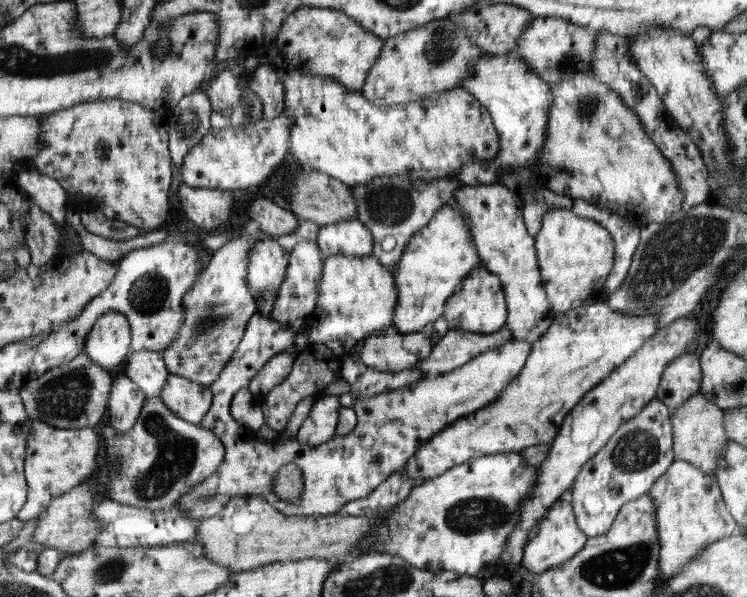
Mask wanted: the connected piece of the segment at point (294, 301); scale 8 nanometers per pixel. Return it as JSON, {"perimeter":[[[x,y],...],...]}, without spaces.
{"perimeter":[[[298,241],[289,252],[289,268],[286,269],[285,281],[279,287],[274,309],[272,310],[273,320],[278,321],[282,328],[297,331],[301,328],[304,318],[312,314],[316,309],[316,299],[318,299],[317,285],[321,278],[324,259],[317,243],[314,241]]]}

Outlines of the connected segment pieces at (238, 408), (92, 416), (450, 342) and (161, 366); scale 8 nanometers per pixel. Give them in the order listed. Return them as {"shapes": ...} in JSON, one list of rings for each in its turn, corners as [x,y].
{"shapes":[[[[248,388],[238,390],[233,398],[232,415],[238,424],[248,428],[252,433],[266,425],[266,417],[261,410],[261,405],[255,402]]],[[[82,348],[72,361],[47,370],[36,379],[26,381],[18,391],[28,419],[38,419],[49,426],[62,429],[96,429],[108,417],[113,384],[110,372],[100,368]]],[[[507,325],[489,335],[449,330],[438,344],[433,346],[430,356],[418,362],[415,368],[420,370],[424,377],[441,375],[461,367],[490,348],[506,344],[513,339]]],[[[141,350],[127,358],[125,373],[144,391],[145,397],[158,397],[170,372],[160,351]]]]}

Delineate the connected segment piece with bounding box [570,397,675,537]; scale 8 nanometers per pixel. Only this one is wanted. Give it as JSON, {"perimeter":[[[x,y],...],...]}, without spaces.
{"perimeter":[[[654,397],[640,413],[621,424],[621,429],[578,473],[570,494],[577,524],[590,537],[606,534],[617,514],[630,500],[649,492],[656,479],[675,459],[670,409]]]}

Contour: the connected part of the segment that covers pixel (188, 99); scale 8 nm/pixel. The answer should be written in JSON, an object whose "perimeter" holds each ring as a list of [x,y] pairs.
{"perimeter":[[[196,88],[194,92],[184,96],[176,105],[174,111],[169,114],[170,154],[173,155],[174,165],[181,166],[186,154],[212,131],[211,128],[211,102],[210,96],[202,88]]]}

